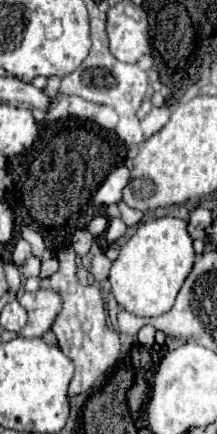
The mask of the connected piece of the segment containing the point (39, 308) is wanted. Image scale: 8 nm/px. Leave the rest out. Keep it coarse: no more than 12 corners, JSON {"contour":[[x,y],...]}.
{"contour":[[54,290],[24,292],[24,338],[46,334],[62,304]]}

